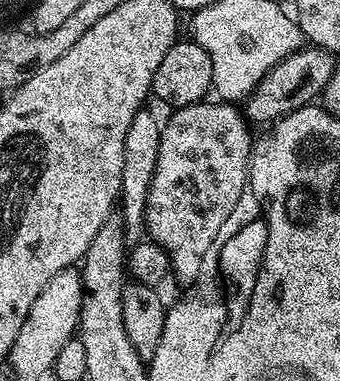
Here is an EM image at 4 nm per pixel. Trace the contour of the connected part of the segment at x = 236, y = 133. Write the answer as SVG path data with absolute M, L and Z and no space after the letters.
M220 99L197 101L194 105L173 109L170 114L161 127L159 159L147 195L145 228L153 242L169 256L172 276L193 281L201 273L201 260L208 255L209 248L218 244L221 228L240 203L241 192L246 192L255 137L249 134L251 125L244 112L236 104Z

